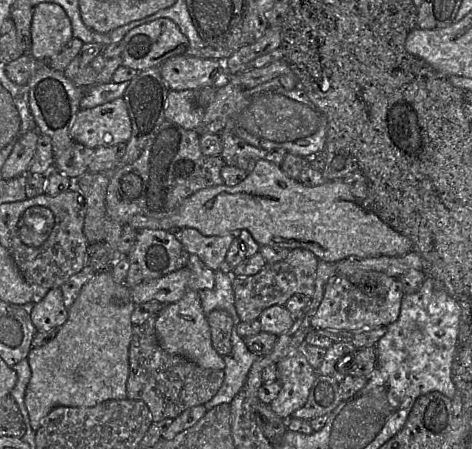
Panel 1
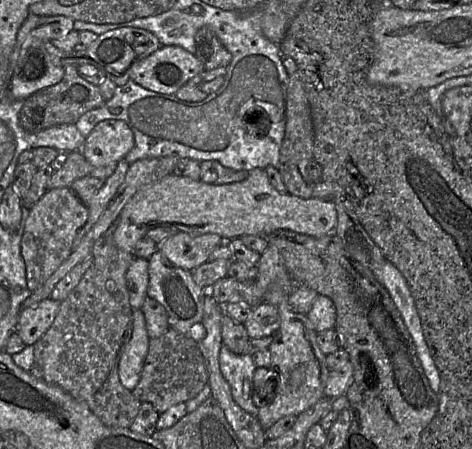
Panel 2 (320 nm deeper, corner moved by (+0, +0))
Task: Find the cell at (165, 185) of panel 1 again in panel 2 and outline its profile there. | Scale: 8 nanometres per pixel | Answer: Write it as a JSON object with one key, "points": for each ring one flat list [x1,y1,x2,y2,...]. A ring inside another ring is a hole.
{"points":[[117,220,95,242,92,249,92,266,67,298,60,303,60,309,53,324,33,347,35,367,40,370,44,381,60,387,75,399,85,402,104,425,130,428,140,410,141,402,121,384,118,366,133,329,133,309,129,301,126,272,131,261,136,257,133,257,132,253,117,248,113,238,116,228]]}

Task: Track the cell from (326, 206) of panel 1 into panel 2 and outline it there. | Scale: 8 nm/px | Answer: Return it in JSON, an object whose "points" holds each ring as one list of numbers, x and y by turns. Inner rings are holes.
{"points":[[255,168,249,171,247,179,223,185,168,175,144,187,128,201,117,219,113,238,117,248,132,253,146,233,158,227,173,228,190,236,214,233,232,240,245,235,268,235,276,230,320,238,333,234,336,225,337,210,333,202,280,193,271,185,265,169]]}

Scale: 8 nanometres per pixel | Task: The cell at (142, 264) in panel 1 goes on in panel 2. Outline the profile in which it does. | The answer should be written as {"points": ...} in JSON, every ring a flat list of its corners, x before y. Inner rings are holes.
{"points":[[159,249,149,258,148,264,148,297,164,307,170,328,199,342,204,337,201,322,204,314,204,299,208,289,196,285,192,272,174,265]]}

